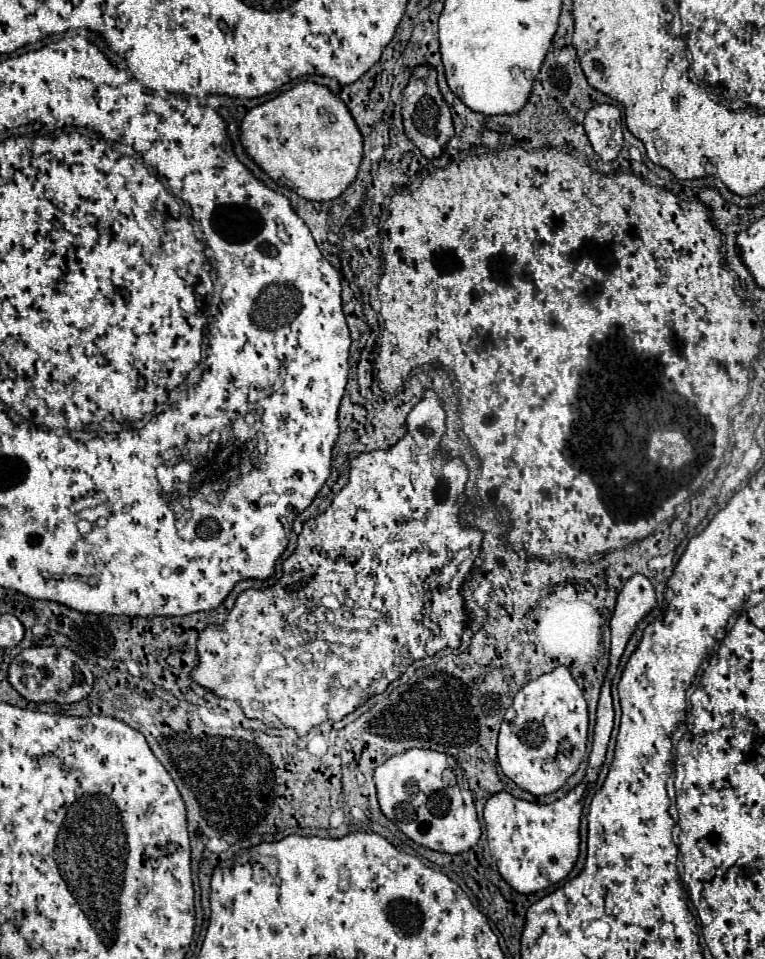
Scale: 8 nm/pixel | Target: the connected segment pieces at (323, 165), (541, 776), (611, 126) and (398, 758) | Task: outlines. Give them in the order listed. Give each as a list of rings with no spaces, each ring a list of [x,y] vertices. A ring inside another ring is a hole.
[[[300,82],[252,108],[240,124],[240,142],[274,182],[314,202],[338,198],[354,182],[362,162],[362,134],[352,114],[338,96],[314,82]]]
[[[566,666],[528,682],[504,714],[498,738],[498,764],[522,790],[542,796],[552,794],[578,770],[586,754],[588,708]]]
[[[600,104],[588,110],[584,118],[584,130],[604,162],[616,160],[622,148],[622,116],[612,104]]]
[[[406,750],[404,754],[396,754],[378,766],[374,772],[374,782],[384,816],[416,844],[444,854],[460,854],[478,844],[480,824],[474,800],[462,766],[458,766],[458,762],[450,756],[434,750]],[[448,768],[456,774],[454,786],[448,786],[442,780],[444,770]]]

